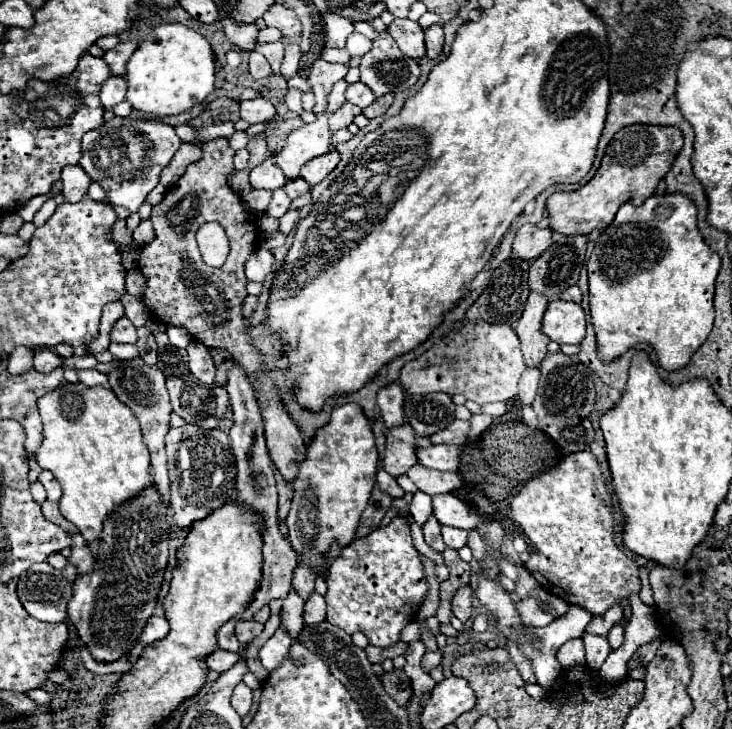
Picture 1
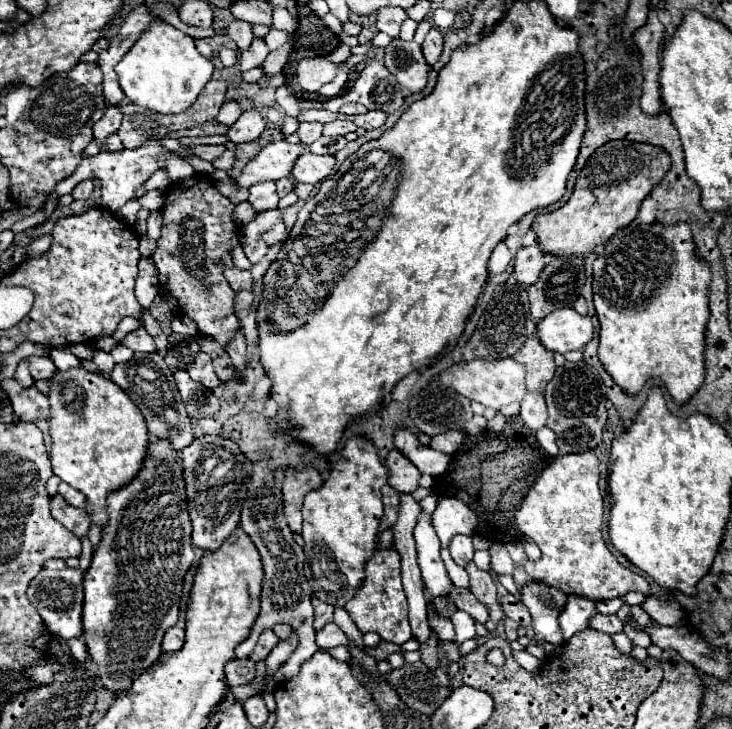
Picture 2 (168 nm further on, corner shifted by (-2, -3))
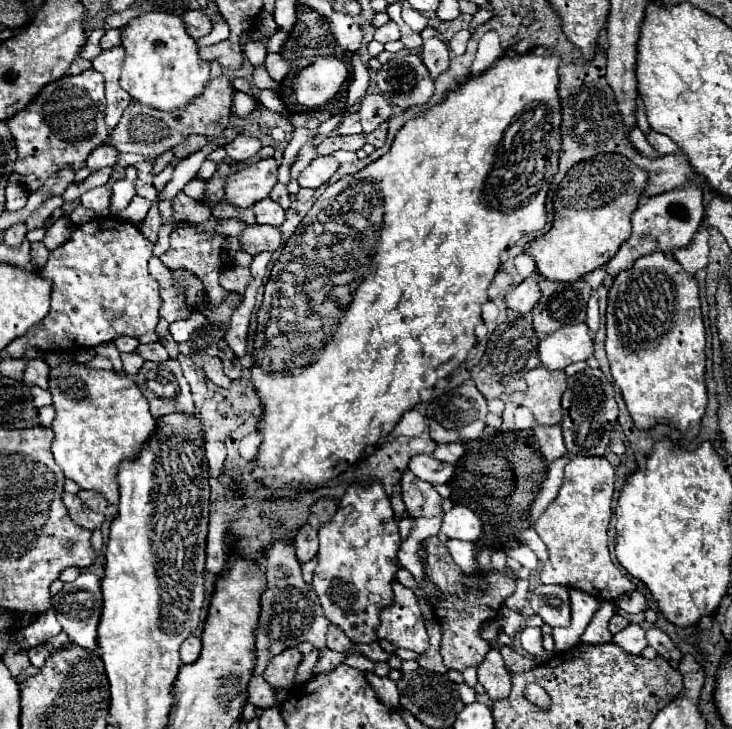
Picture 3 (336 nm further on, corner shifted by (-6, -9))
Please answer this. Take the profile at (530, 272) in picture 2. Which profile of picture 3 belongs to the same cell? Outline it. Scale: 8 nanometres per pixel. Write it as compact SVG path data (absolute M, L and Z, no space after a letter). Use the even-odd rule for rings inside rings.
M534 274L532 278L518 284L518 288L508 292L504 298L504 304L508 310L514 310L518 316L526 316L534 310L534 306L538 304L538 298L540 298L540 290Z

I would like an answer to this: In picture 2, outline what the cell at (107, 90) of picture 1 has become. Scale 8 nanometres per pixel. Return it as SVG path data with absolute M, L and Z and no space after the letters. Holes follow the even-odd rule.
M108 104L104 110L104 116L94 124L94 138L106 140L110 134L114 134L120 128L122 122L122 110L120 104Z

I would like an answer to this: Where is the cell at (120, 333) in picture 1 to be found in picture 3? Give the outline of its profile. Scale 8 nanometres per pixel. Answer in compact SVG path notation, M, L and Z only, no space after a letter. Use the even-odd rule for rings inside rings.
M160 342L154 344L140 344L136 348L136 354L140 354L144 360L154 360L154 362L166 362L170 356L166 352L166 348Z

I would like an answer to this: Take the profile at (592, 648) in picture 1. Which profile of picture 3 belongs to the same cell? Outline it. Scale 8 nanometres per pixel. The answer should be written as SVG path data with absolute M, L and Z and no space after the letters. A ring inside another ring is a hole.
M630 624L628 628L624 628L622 632L614 634L614 644L618 644L622 650L626 650L628 654L640 654L648 642L646 642L646 632L638 626L638 624Z

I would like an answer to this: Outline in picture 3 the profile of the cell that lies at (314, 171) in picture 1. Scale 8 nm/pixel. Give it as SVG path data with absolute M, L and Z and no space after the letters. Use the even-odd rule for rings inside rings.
M316 156L302 172L300 172L300 178L298 178L298 184L302 188L320 188L322 184L326 184L332 174L336 172L338 168L338 162L332 158L332 156Z

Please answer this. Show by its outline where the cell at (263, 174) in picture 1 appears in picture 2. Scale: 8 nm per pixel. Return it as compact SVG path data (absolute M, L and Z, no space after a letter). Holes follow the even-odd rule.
M262 182L262 184L254 184L250 186L250 204L256 212L262 210L270 210L278 206L278 194L276 194L276 184L274 182Z

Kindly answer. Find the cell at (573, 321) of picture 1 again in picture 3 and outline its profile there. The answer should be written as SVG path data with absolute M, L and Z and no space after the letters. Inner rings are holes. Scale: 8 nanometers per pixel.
M586 324L562 326L544 336L538 344L538 356L546 370L564 370L568 364L588 360L594 354L594 340Z

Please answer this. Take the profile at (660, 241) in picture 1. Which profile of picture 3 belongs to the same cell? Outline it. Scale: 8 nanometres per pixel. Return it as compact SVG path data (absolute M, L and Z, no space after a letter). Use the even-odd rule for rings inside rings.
M656 252L652 256L636 260L636 264L616 276L608 290L606 312L606 354L616 386L622 390L622 398L632 414L634 424L640 430L650 430L658 422L666 422L692 440L700 432L700 420L706 410L706 328L700 310L698 284L674 258Z

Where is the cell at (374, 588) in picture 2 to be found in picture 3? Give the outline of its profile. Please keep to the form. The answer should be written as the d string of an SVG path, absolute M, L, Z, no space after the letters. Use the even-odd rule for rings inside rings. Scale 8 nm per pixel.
M400 582L392 584L394 604L380 614L378 638L388 640L396 648L408 648L418 654L428 650L428 634L424 616L414 592Z

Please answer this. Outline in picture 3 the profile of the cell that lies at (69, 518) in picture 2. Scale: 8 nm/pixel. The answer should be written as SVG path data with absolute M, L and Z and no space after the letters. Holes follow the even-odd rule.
M64 492L64 504L66 504L72 520L74 520L78 526L82 526L82 528L96 530L96 528L100 528L100 524L104 522L104 514L92 512L76 494Z

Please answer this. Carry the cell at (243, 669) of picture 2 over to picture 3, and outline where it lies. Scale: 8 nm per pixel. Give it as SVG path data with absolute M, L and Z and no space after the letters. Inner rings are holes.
M252 676L250 684L248 684L248 702L254 704L256 708L272 708L276 704L276 692L272 690L272 686L262 678L262 676Z

